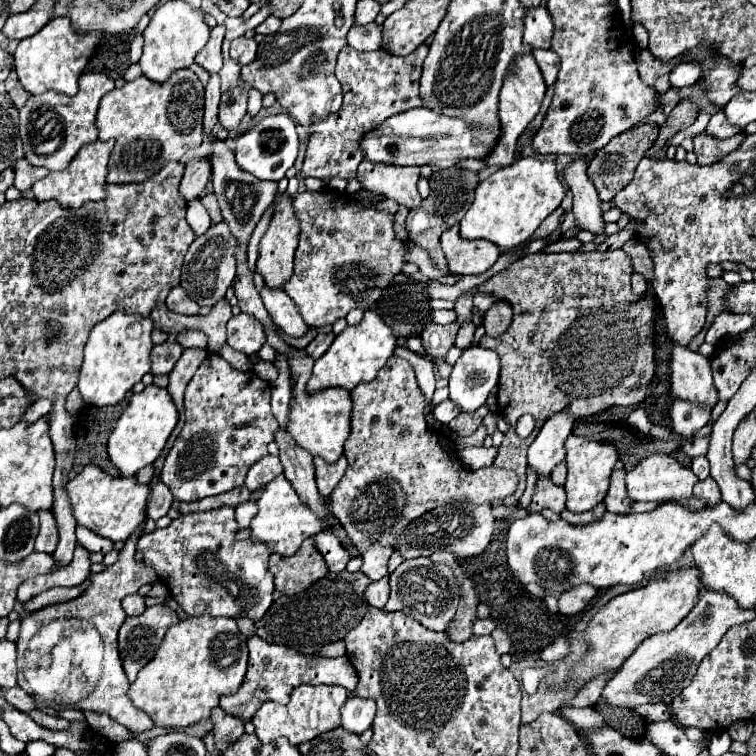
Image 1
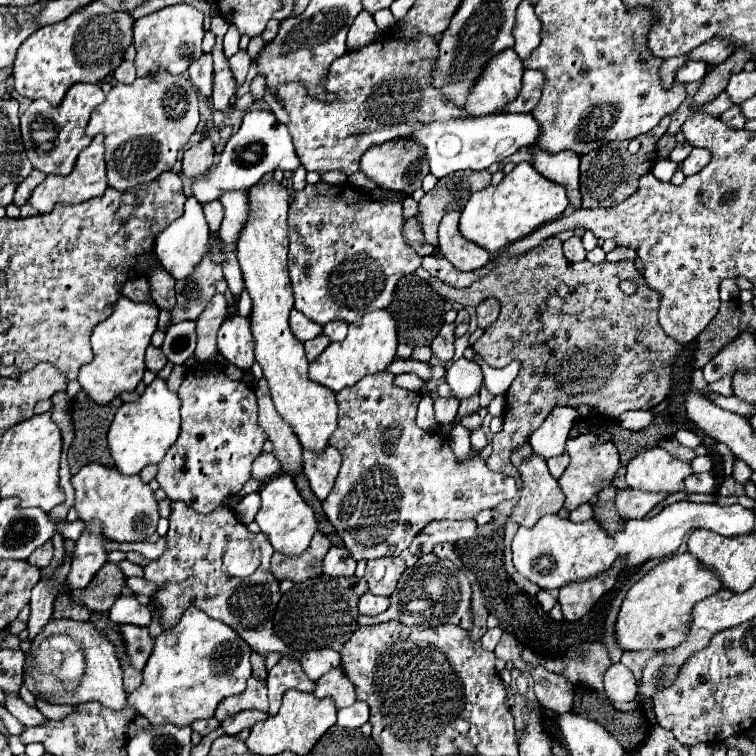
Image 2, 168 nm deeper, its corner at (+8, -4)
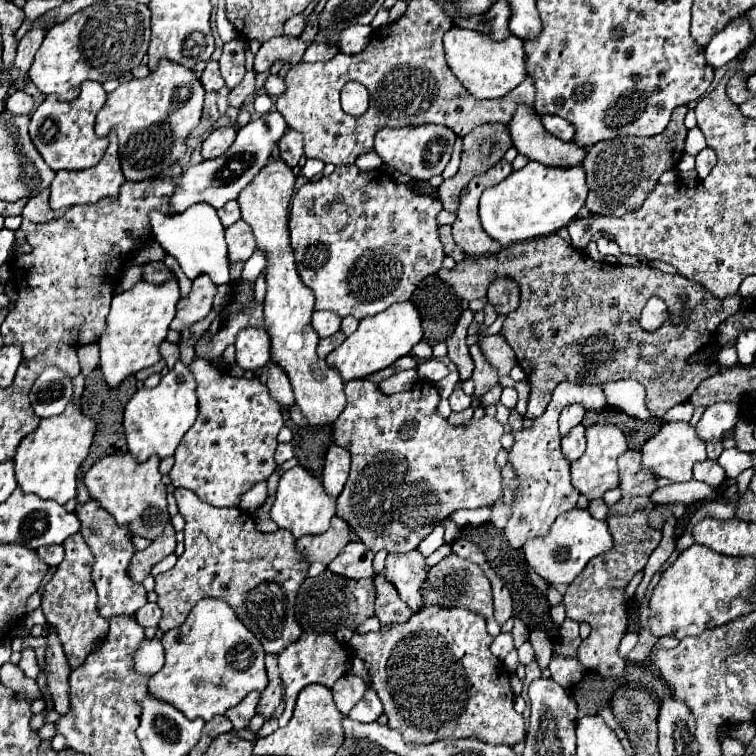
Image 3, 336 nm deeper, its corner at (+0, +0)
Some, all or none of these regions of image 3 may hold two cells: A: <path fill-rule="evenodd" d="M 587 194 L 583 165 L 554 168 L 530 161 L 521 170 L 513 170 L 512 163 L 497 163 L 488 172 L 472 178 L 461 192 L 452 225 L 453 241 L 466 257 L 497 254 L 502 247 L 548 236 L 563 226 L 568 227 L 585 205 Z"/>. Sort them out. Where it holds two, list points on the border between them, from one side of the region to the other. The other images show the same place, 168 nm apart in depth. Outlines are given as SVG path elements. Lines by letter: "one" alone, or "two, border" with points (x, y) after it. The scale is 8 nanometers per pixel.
A: two, border (514, 170), (488, 187), (479, 197), (477, 207), (480, 226), (502, 246)

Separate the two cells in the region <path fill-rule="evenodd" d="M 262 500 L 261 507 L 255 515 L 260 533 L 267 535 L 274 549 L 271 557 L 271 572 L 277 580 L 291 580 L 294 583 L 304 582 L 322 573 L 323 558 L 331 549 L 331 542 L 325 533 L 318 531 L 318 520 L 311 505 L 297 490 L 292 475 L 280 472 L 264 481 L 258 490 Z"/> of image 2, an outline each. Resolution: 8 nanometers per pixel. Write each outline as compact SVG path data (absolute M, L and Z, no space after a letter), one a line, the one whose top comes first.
M280 472L264 481L264 485L258 490L262 500L261 507L255 515L255 522L259 524L260 533L267 535L267 539L273 545L276 552L282 552L286 556L298 556L302 554L316 531L318 531L318 520L311 505L297 490L292 475Z
M316 531L309 547L298 556L286 556L274 551L271 557L271 572L277 580L291 580L294 583L304 582L322 573L323 558L331 549L327 535Z

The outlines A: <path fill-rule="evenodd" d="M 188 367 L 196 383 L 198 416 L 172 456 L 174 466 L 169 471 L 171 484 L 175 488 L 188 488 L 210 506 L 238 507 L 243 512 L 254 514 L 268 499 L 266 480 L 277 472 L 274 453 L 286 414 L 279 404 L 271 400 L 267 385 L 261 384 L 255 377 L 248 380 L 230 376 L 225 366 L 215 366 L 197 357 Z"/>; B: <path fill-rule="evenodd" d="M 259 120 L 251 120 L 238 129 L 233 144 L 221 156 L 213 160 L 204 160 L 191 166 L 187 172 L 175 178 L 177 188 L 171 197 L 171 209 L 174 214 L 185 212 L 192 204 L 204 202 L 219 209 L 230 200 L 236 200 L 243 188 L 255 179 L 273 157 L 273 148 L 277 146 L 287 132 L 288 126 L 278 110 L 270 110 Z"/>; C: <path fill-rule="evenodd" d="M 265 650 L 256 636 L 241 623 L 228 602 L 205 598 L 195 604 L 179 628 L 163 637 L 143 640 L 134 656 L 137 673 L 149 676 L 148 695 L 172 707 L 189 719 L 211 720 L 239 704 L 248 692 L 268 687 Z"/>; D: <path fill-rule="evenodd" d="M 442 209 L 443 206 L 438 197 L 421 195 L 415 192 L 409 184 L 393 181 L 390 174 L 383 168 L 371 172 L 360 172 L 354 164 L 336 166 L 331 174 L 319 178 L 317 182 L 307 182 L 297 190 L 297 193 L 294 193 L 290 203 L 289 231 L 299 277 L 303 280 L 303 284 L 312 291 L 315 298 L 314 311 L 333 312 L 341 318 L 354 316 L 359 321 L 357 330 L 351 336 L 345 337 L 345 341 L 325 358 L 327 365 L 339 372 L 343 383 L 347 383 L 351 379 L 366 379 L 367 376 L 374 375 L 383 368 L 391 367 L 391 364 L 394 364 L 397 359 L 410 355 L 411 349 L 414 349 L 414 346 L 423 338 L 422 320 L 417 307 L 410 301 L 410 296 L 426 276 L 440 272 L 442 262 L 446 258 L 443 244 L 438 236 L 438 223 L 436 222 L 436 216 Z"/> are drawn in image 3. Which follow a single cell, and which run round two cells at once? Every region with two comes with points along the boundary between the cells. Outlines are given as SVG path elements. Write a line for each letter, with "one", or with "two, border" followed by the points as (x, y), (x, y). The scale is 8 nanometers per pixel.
A: two, border (265, 481), (262, 480), (254, 484), (243, 493), (239, 498), (238, 506)
B: one
C: two, border (160, 640), (163, 649), (163, 664), (155, 673), (149, 676)
D: two, border (409, 301), (393, 303), (385, 310), (363, 317), (359, 321)

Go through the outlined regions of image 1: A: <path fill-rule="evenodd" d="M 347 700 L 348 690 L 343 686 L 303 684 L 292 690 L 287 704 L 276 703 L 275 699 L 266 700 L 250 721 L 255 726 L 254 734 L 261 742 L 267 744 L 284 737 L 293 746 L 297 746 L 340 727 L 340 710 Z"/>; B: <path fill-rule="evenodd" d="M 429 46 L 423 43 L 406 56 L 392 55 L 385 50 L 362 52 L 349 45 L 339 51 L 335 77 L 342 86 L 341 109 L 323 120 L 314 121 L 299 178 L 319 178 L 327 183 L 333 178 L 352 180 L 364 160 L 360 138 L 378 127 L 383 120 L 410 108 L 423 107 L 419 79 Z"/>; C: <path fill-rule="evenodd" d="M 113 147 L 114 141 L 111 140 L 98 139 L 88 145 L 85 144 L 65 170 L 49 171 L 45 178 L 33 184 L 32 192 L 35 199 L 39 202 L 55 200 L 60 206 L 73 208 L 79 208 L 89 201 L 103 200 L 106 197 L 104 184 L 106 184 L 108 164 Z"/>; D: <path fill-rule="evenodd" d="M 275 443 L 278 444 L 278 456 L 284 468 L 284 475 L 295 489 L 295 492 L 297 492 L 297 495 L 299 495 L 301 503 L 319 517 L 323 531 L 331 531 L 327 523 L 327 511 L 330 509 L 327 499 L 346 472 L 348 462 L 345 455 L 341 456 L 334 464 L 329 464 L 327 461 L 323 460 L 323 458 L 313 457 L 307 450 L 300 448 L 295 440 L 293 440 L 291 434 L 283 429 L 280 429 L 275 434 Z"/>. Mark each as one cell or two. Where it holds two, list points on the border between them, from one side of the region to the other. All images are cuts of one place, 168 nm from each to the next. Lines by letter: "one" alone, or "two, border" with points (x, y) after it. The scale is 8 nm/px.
A: one
B: one
C: one
D: two, border (314, 457), (312, 461), (317, 490), (326, 500)

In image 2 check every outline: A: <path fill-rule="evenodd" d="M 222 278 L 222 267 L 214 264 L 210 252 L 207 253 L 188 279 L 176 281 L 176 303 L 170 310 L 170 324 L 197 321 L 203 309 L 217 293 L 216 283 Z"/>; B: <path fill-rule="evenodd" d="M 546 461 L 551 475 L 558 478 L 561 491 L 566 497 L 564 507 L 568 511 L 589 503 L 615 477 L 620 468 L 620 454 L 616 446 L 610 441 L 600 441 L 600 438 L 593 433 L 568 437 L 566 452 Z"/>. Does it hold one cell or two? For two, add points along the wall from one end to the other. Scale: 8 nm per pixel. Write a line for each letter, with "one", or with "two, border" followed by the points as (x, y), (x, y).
A: one
B: two, border (567, 451), (569, 457), (568, 464), (558, 479)

